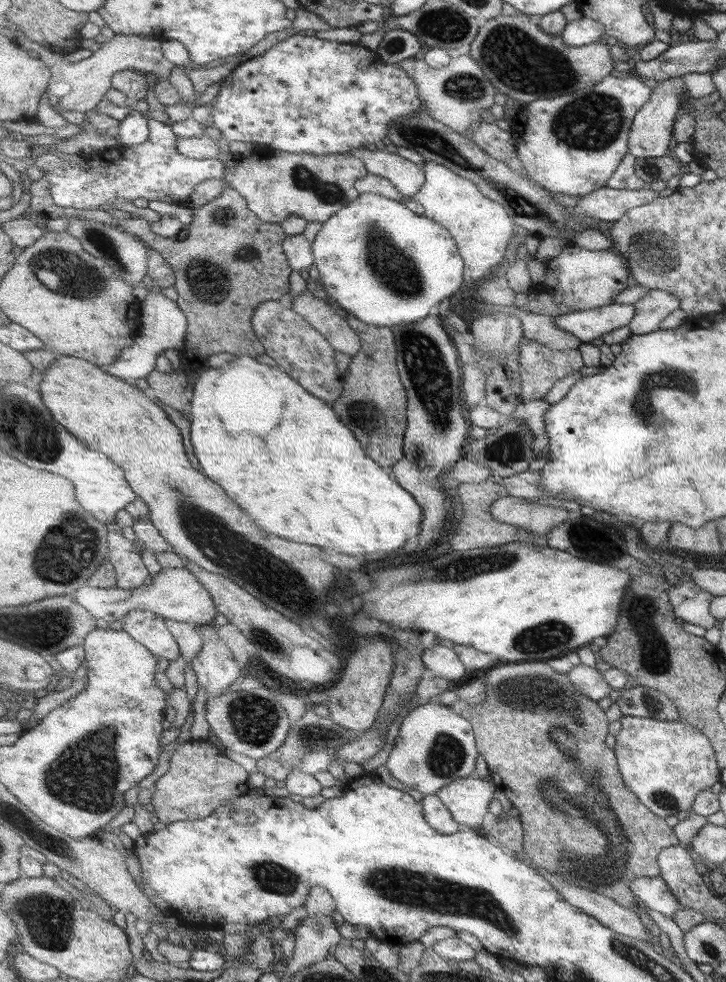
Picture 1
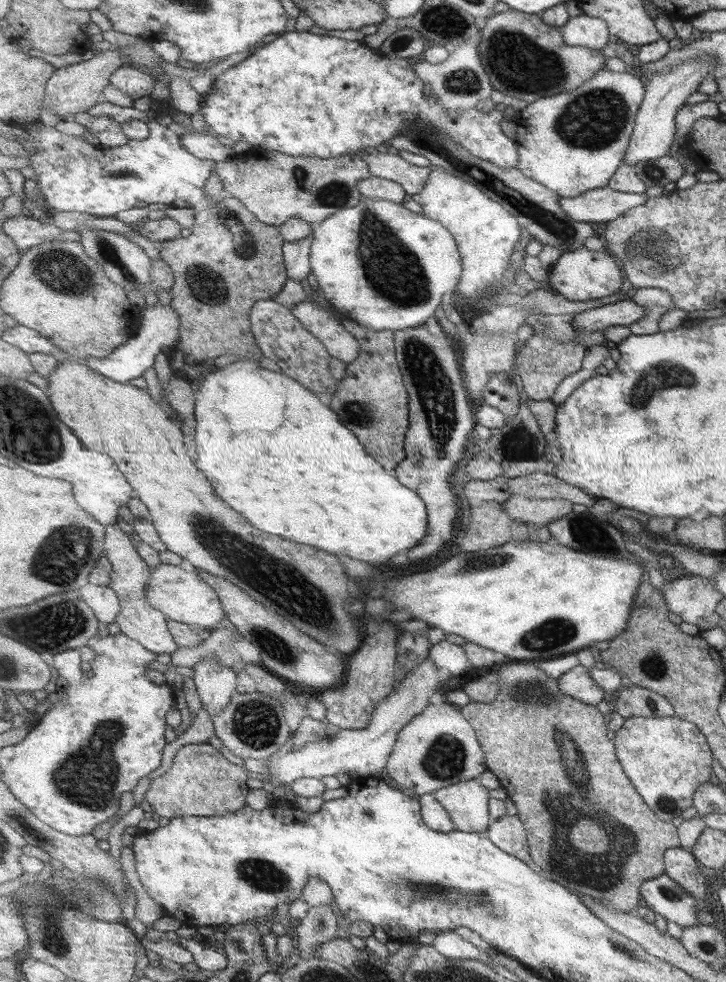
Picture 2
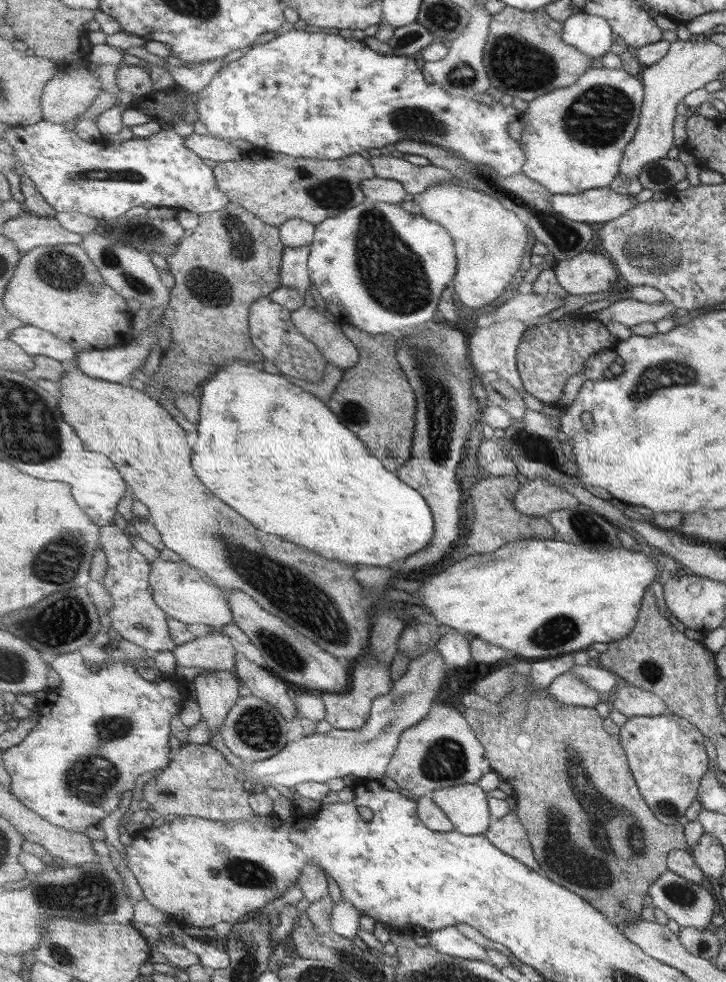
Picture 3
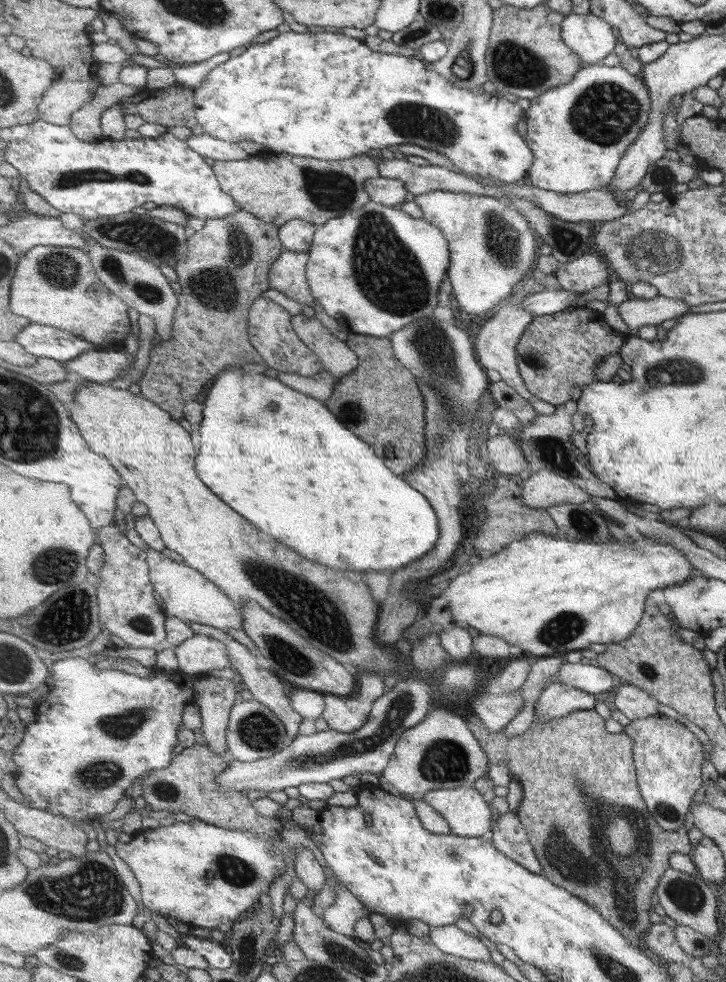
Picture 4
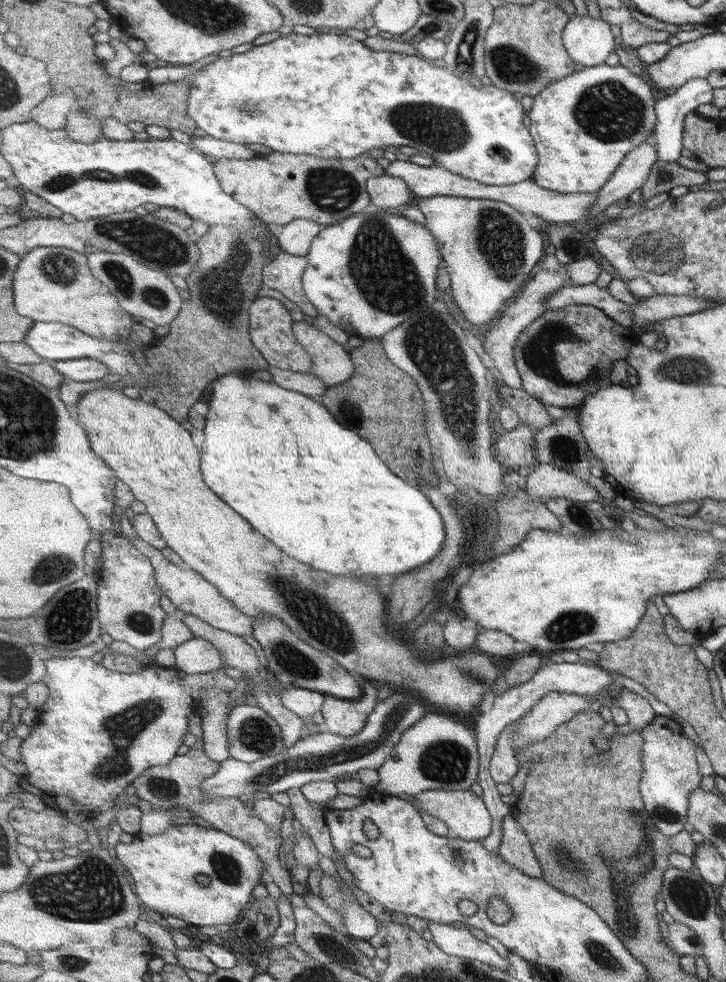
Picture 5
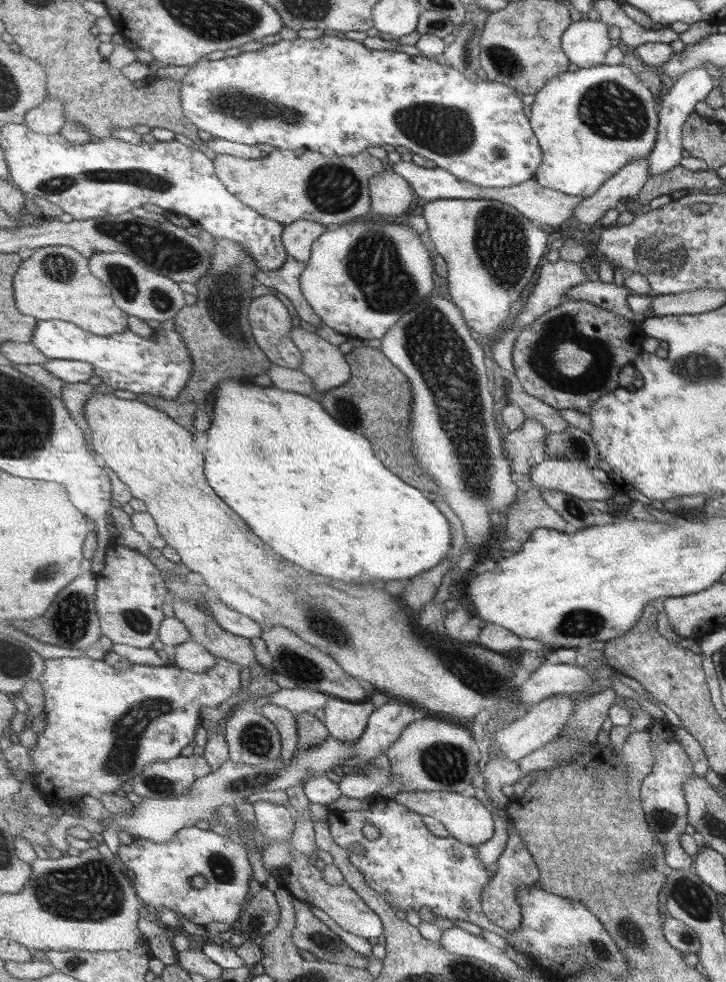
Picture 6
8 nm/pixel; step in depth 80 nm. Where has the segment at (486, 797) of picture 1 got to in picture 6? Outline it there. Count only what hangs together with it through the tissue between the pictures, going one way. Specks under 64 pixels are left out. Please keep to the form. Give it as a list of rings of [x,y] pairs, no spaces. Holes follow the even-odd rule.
[[[406,791],[397,795],[394,800],[423,816],[432,816],[440,820],[451,831],[452,836],[463,844],[479,847],[480,844],[489,842],[495,834],[495,822],[491,812],[475,796],[465,797],[459,792]]]

